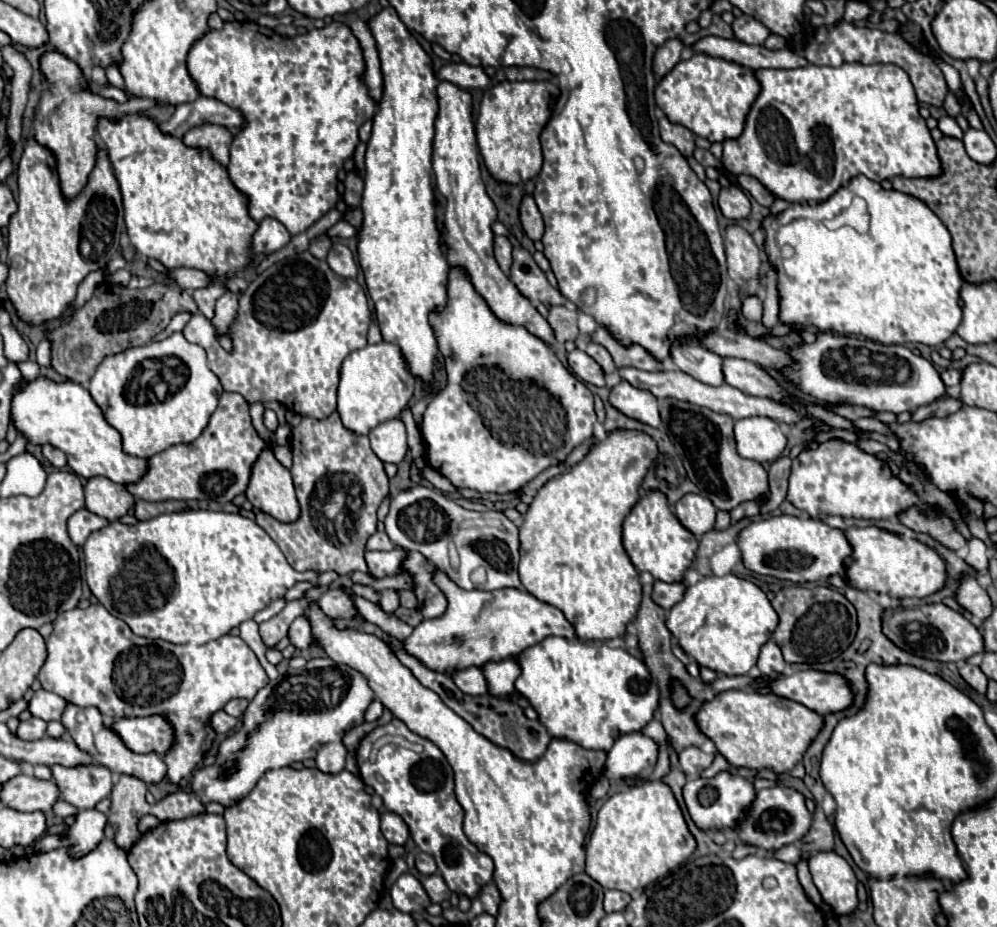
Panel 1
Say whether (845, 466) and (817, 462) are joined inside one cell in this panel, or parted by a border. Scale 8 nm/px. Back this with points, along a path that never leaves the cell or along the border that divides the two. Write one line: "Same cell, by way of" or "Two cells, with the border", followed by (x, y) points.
Same cell, by way of (833, 457)

